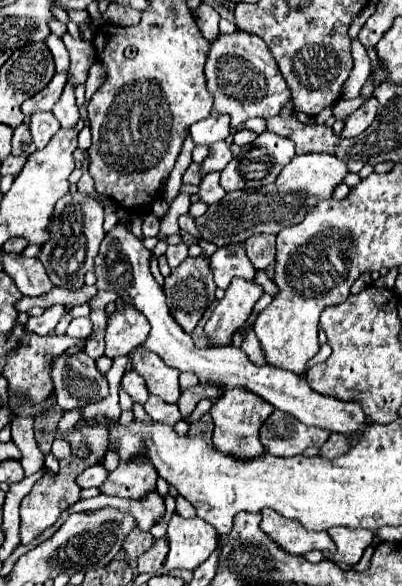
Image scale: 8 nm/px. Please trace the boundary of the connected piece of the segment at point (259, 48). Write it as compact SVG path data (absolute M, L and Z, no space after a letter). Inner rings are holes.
M236 31L232 35L220 35L208 53L206 61L206 81L208 91L214 95L214 111L218 115L228 113L232 117L230 125L236 129L250 117L274 117L280 109L290 103L292 95L278 71L276 61L268 45L246 31Z

